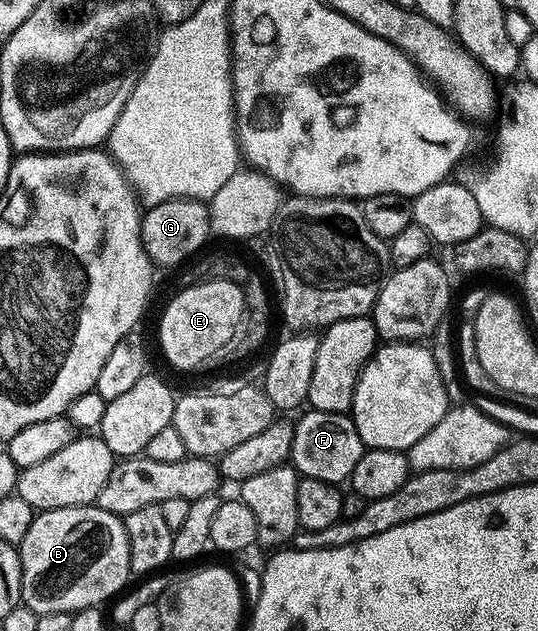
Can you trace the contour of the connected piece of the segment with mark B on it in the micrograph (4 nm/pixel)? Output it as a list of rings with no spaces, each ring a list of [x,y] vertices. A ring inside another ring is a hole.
[[[96,504],[52,508],[35,513],[32,528],[28,528],[17,551],[22,561],[22,602],[25,609],[37,615],[48,612],[74,614],[89,606],[101,607],[102,602],[120,593],[126,581],[132,578],[125,521],[117,514],[104,512]]]

